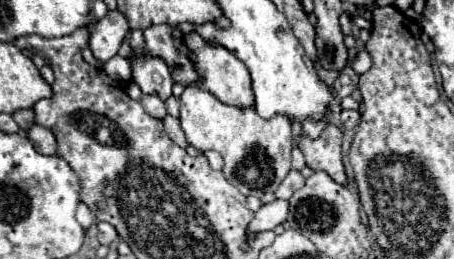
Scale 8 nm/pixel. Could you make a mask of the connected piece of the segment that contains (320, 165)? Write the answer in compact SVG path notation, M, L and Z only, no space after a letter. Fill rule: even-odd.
M291 121L293 143L301 149L301 151L297 147L292 149L292 169L301 171L307 161L307 165L311 169L325 171L333 181L345 185L347 175L345 175L343 161L341 161L343 133L337 125L331 125L331 123L325 125L325 123L329 123L329 121L323 121L323 125L319 125L319 121L305 121L303 125L299 121ZM309 137L317 137L317 139L309 139ZM303 155L305 155L305 159L303 159Z

